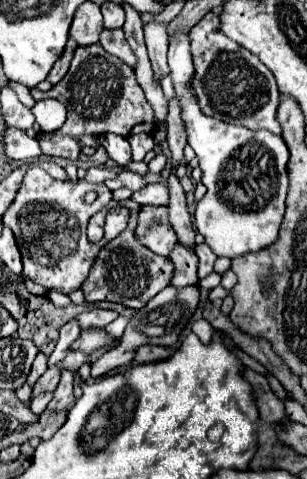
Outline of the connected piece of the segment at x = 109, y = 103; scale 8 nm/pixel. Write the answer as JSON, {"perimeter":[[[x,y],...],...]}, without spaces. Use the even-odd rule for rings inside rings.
{"perimeter":[[[101,44],[93,46],[79,46],[75,50],[73,62],[65,78],[55,84],[49,92],[41,92],[39,88],[31,90],[33,98],[55,98],[67,106],[67,120],[61,126],[59,134],[81,136],[81,134],[119,134],[119,136],[133,136],[139,132],[153,134],[157,128],[153,108],[145,100],[141,86],[135,80],[135,72],[117,56],[105,52]]]}

